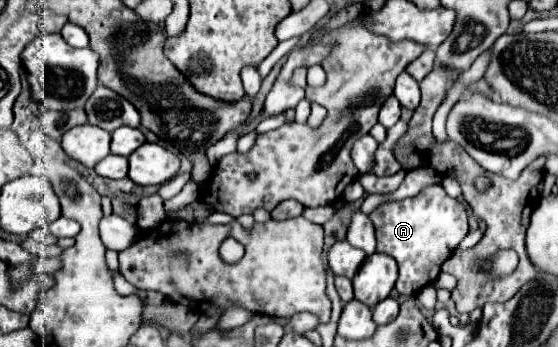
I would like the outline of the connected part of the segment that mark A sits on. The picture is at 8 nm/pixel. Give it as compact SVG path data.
M431 184L413 198L383 202L369 218L377 234L377 252L393 256L399 264L395 288L403 296L413 296L427 284L433 284L441 272L441 264L467 234L465 206L457 198L451 198L441 184Z

